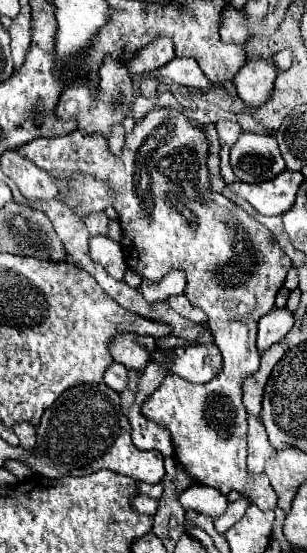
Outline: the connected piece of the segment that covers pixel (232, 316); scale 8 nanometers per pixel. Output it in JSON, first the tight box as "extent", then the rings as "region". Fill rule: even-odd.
{"extent":[16,108,290,510],"region":[[[154,108],[138,122],[132,132],[126,134],[126,142],[120,156],[114,156],[108,148],[108,142],[102,134],[86,134],[82,130],[74,130],[66,136],[50,136],[36,138],[34,142],[22,144],[16,148],[18,154],[36,162],[38,168],[46,170],[58,180],[68,180],[72,174],[90,174],[114,190],[112,208],[118,214],[122,226],[122,252],[128,268],[140,274],[146,280],[160,280],[170,270],[182,270],[186,274],[186,298],[194,302],[194,306],[202,308],[208,314],[208,326],[212,334],[218,338],[218,348],[224,358],[222,372],[206,382],[192,384],[176,374],[168,374],[166,380],[160,382],[156,392],[144,402],[142,414],[156,424],[162,424],[172,434],[174,456],[180,460],[184,470],[196,478],[198,484],[212,486],[222,494],[232,490],[246,494],[260,510],[276,508],[276,492],[266,478],[266,474],[258,474],[258,478],[250,478],[246,474],[246,408],[242,404],[242,378],[246,374],[254,374],[260,364],[260,354],[256,348],[256,324],[262,314],[274,308],[274,300],[278,290],[284,284],[284,278],[290,270],[290,258],[286,258],[284,250],[278,246],[274,234],[260,224],[256,218],[250,218],[238,204],[234,204],[224,194],[212,192],[210,173],[206,168],[208,158],[208,140],[206,134],[198,128],[196,122],[188,120],[180,110],[174,108]]]}

